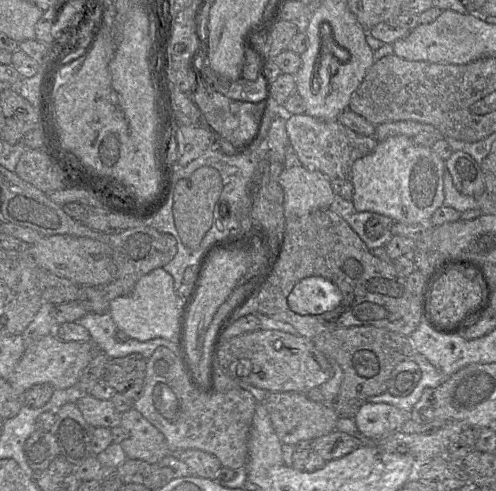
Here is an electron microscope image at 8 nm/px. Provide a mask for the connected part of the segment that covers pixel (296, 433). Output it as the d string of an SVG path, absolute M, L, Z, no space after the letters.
M272 392L262 402L266 408L273 429L282 444L295 445L299 441L313 440L336 428L339 418L329 403L309 400L300 392Z

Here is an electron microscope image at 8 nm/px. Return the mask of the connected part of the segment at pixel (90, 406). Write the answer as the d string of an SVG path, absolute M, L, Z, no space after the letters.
M85 393L79 394L75 403L90 426L105 428L120 426L121 414L115 409L111 400L100 400Z

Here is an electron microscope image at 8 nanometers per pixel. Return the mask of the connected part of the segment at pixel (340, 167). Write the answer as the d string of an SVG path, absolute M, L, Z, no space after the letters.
M307 114L288 116L286 121L286 130L290 143L301 165L309 170L321 172L328 179L349 179L349 173L353 163L371 153L378 143L374 136L357 134L342 125L338 120L327 122L318 120Z

